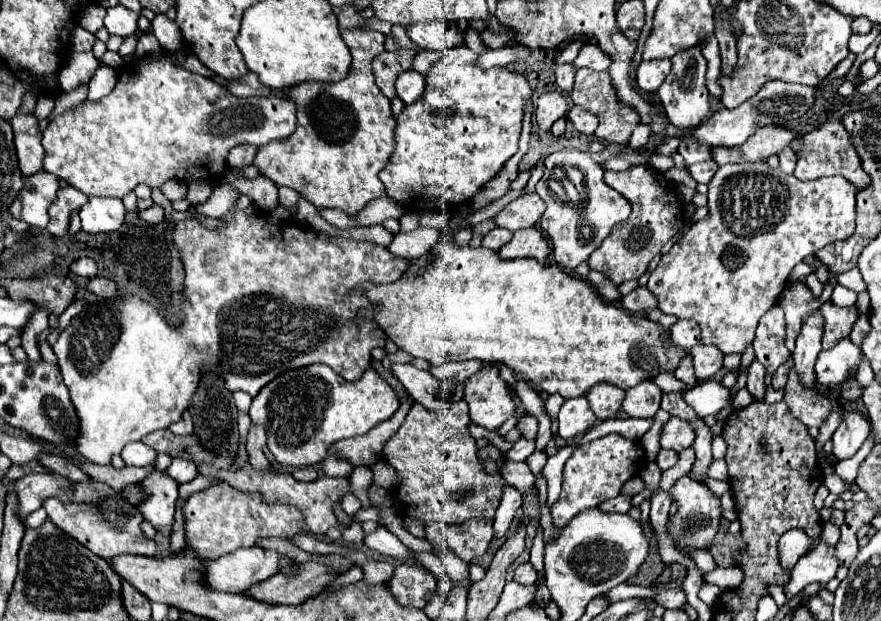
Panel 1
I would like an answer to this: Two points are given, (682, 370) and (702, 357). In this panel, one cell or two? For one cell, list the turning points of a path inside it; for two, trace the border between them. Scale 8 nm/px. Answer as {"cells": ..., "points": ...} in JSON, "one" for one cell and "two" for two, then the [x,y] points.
{"cells":"two","points":[[689,352],[693,358],[694,374],[697,378],[697,381],[699,382],[699,385]]}

